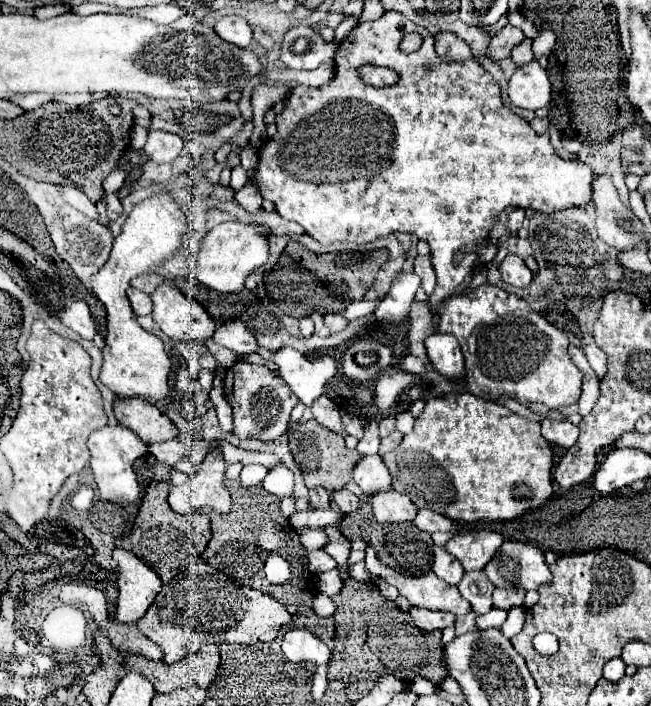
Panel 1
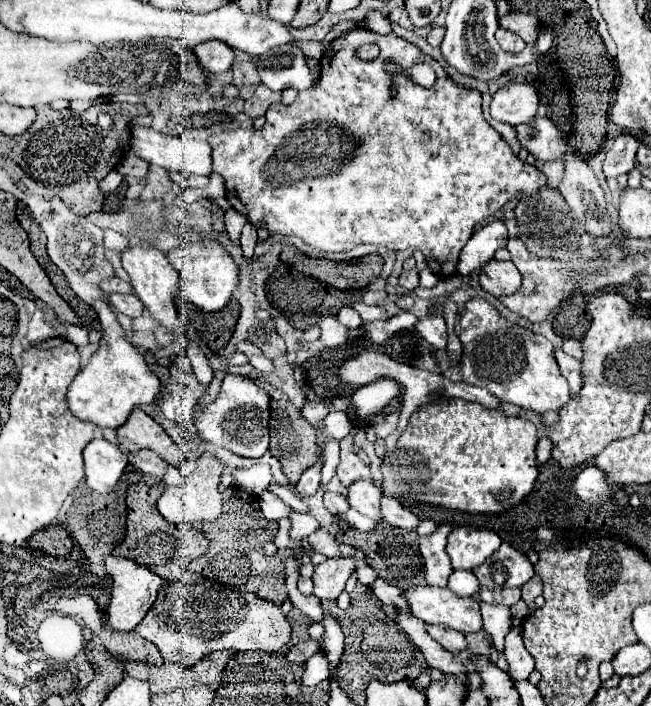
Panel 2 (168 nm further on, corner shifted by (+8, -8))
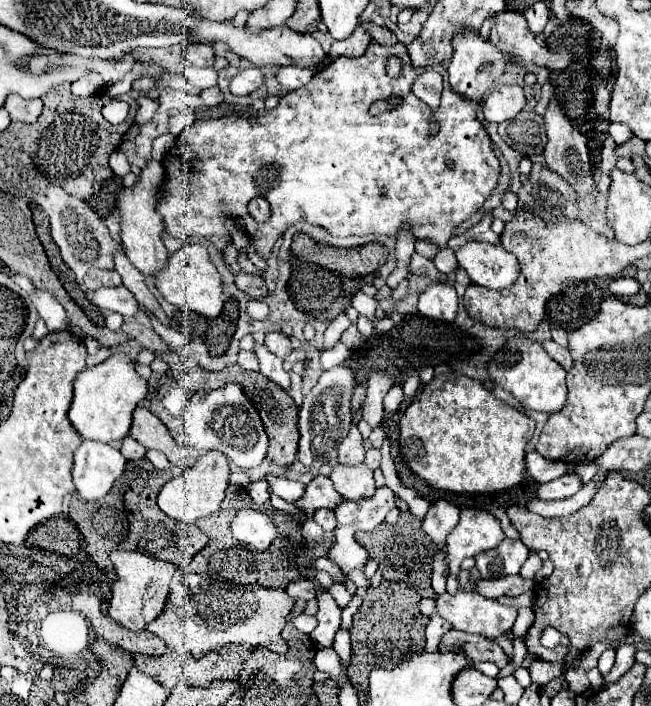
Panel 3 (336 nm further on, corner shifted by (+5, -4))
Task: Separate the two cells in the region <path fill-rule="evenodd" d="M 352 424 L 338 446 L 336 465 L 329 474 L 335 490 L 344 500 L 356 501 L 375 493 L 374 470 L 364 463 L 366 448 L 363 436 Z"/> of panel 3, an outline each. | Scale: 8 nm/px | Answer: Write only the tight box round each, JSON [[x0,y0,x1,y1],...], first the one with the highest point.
[[336,424,366,465],[328,462,375,501]]

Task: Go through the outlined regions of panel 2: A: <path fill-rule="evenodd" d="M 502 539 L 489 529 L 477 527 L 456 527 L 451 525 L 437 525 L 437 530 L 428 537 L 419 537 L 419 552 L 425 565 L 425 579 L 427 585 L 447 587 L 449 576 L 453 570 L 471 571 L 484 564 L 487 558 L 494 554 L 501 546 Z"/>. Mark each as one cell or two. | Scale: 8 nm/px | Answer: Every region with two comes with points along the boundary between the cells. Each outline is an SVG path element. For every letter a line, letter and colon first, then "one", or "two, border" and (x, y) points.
A: two, border (454, 528), (446, 537), (444, 546), (445, 553), (449, 557), (453, 569)

